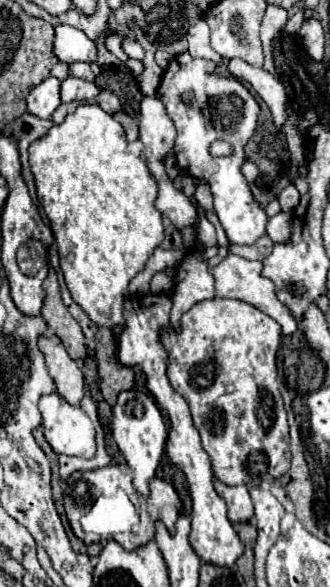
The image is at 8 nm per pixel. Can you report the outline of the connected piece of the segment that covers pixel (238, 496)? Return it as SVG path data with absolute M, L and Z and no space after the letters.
M215 481L215 491L225 499L227 515L233 525L249 523L253 519L253 503L249 497L249 489L245 485L229 487L221 481Z

